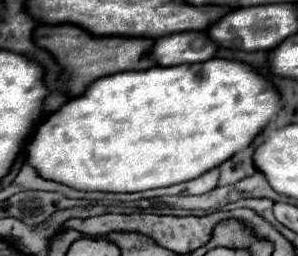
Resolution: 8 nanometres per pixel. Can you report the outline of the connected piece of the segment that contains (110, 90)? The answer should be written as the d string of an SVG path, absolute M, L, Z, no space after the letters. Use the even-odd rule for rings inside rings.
M211 59L205 63L195 63L195 65L177 65L177 67L151 67L147 71L125 71L125 73L115 73L101 77L93 81L83 95L67 101L63 107L59 107L55 113L51 113L35 131L35 137L31 139L31 145L27 147L27 157L25 161L41 175L43 179L67 185L77 191L105 191L105 193L135 193L135 191L147 191L147 189L157 189L157 187L169 187L175 183L191 181L209 169L221 165L227 161L235 151L245 149L259 131L263 131L269 121L277 115L279 111L279 93L273 89L269 81L265 81L261 75L257 75L249 65L239 63L239 61L225 61L225 59Z

